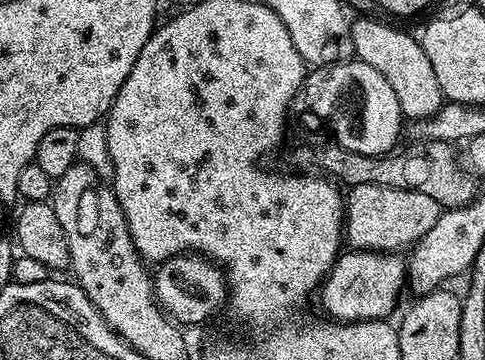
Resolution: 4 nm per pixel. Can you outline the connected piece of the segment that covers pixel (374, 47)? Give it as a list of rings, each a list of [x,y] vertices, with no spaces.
[[[357,19],[351,23],[353,38],[353,54],[360,62],[371,65],[371,69],[379,69],[383,73],[387,85],[395,92],[399,100],[399,109],[406,120],[420,121],[429,119],[443,102],[439,89],[439,80],[435,78],[435,69],[421,48],[420,38],[416,34],[408,35],[389,23],[380,23],[377,19]]]

